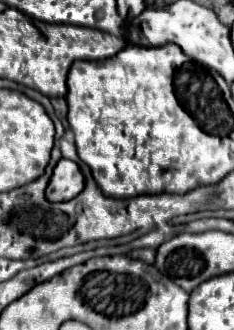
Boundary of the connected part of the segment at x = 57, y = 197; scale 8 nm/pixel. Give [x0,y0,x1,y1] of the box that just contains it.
[46,159,84,201]

